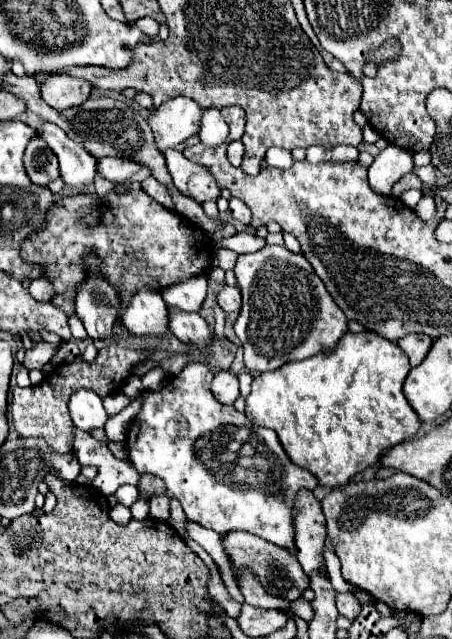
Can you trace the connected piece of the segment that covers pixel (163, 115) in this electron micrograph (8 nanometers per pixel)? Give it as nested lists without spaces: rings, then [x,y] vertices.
[[[174,97],[170,101],[166,101],[164,105],[160,105],[156,111],[150,113],[148,117],[148,125],[156,137],[156,145],[160,151],[168,149],[168,147],[176,147],[180,143],[184,143],[188,137],[198,135],[200,133],[200,121],[204,115],[206,107],[196,105],[196,101],[188,99],[188,97]]]

